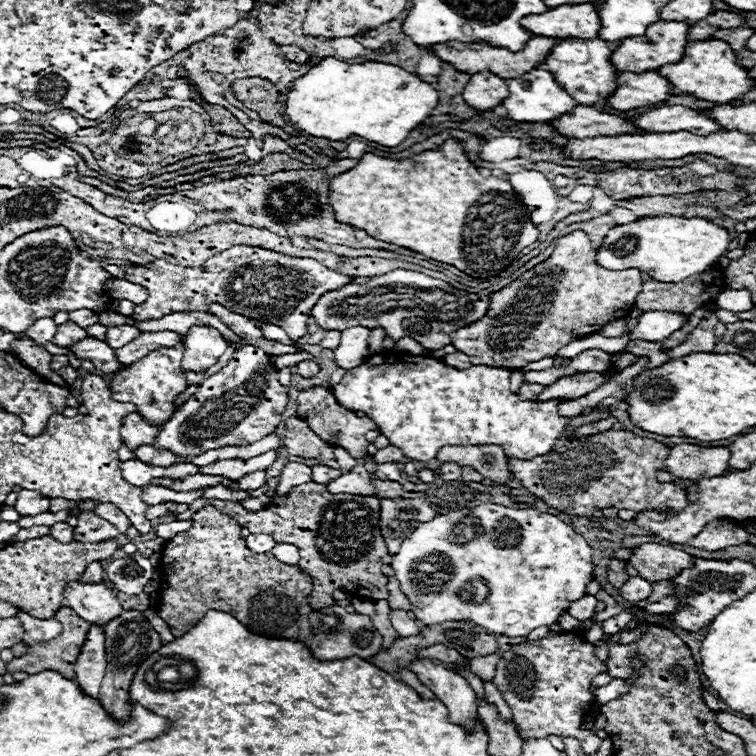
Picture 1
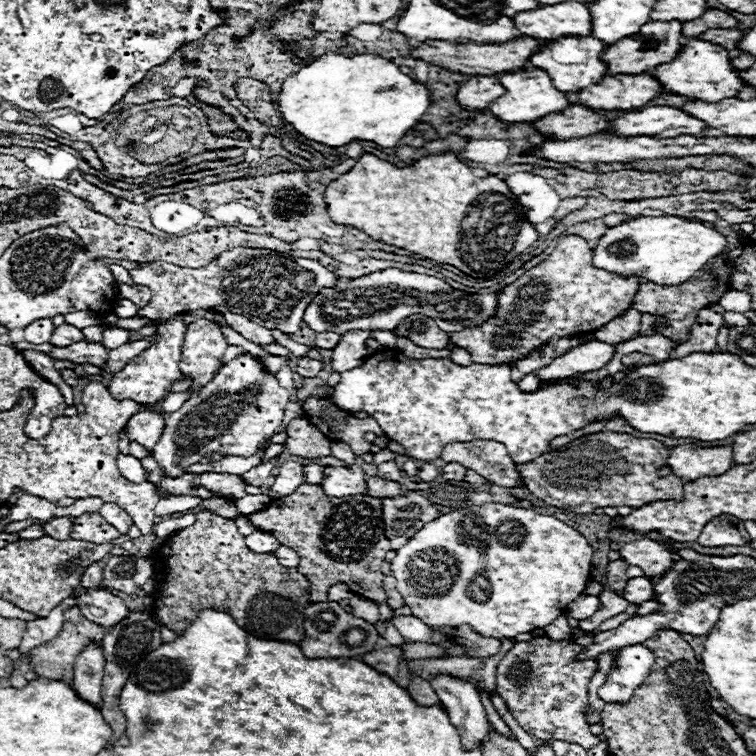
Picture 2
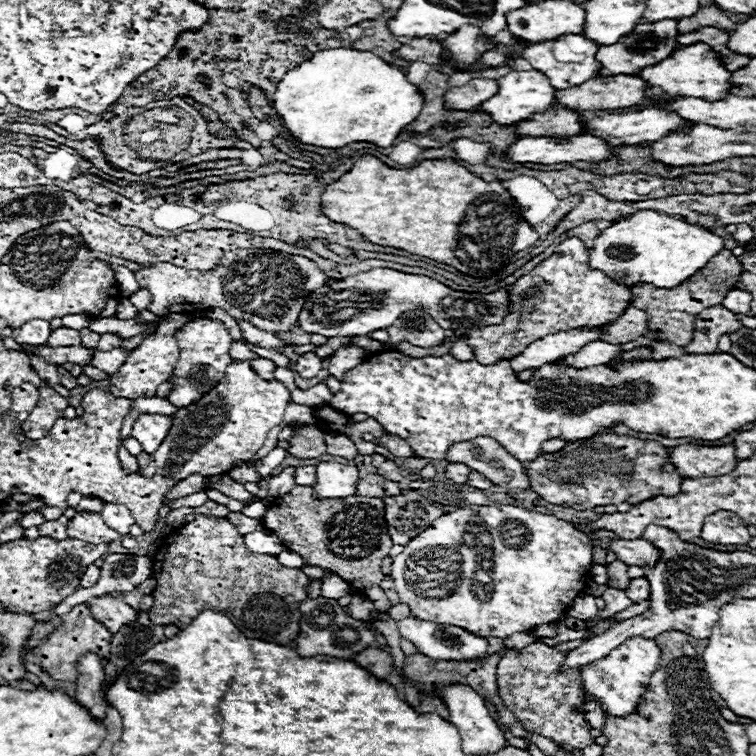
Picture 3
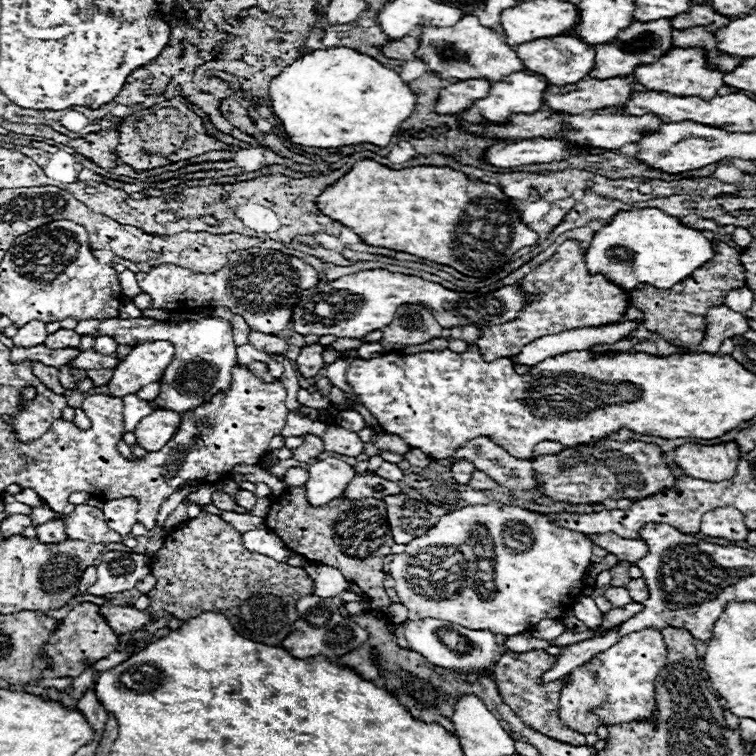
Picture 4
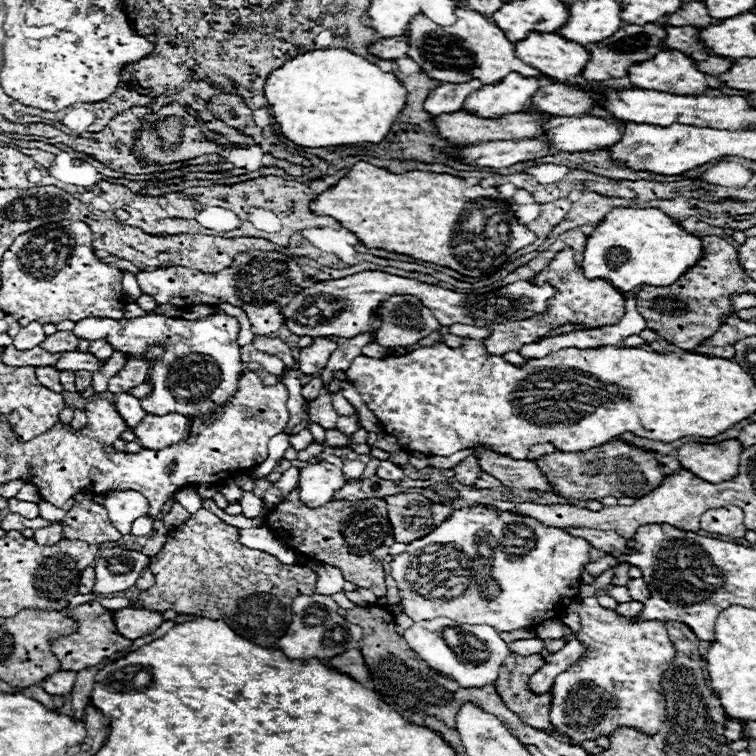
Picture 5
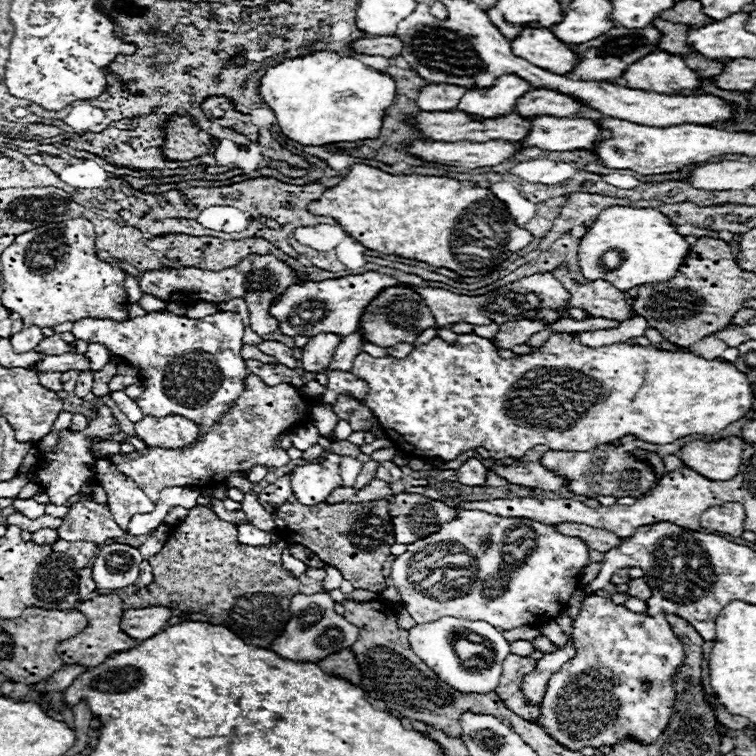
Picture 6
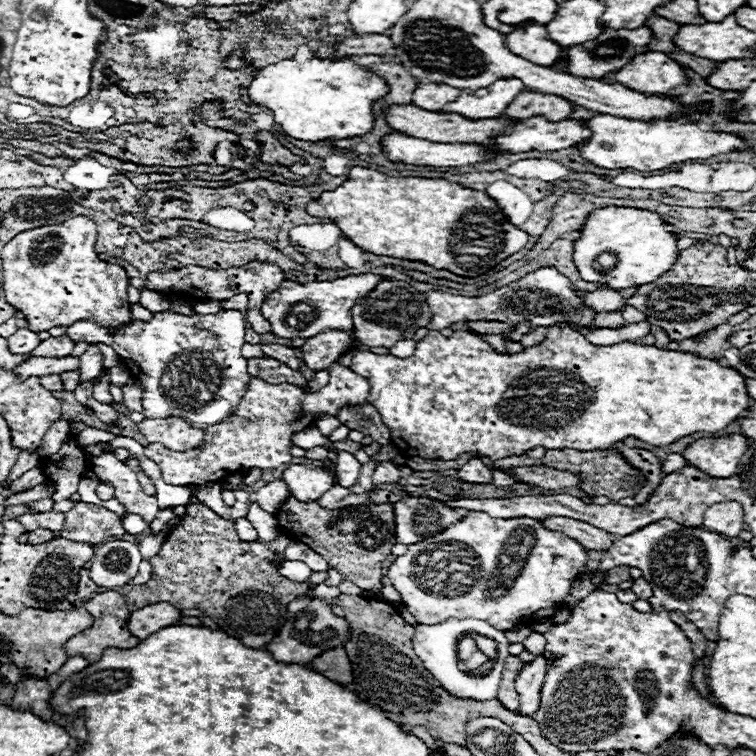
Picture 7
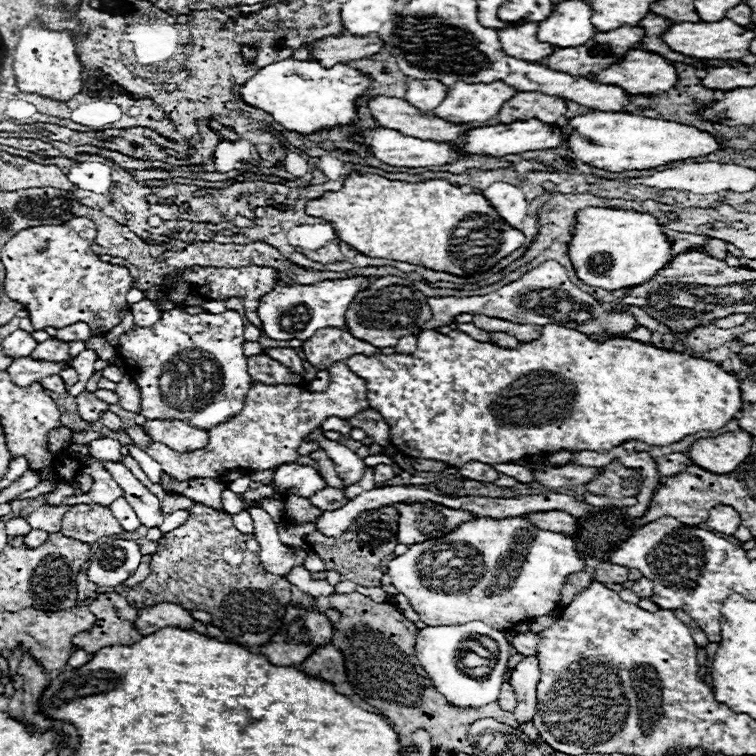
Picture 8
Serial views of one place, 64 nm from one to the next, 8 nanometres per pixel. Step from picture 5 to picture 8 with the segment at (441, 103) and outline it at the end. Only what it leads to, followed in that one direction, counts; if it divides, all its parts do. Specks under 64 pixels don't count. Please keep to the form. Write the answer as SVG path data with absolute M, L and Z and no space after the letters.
M412 80L408 84L406 100L410 106L418 110L432 110L446 98L446 86L440 86L440 82L416 82Z

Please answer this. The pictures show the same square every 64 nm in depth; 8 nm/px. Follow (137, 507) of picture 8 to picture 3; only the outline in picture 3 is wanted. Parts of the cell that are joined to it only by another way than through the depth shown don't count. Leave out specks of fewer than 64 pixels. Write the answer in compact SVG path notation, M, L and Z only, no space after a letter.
M106 502L104 504L104 510L100 512L104 522L108 526L112 526L112 530L116 530L118 534L128 534L130 532L130 526L134 524L134 518L132 518L132 512L124 506L124 504L112 504L112 502Z

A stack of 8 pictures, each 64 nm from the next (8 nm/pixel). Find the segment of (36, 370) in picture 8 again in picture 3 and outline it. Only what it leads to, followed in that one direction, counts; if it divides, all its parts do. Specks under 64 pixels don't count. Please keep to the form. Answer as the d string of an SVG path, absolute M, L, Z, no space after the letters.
M120 348L110 350L110 352L98 352L98 350L94 350L90 366L96 366L98 370L104 370L106 374L114 374L114 372L124 364L124 358L126 358L128 354L130 354L130 352L124 352L124 350L120 350Z

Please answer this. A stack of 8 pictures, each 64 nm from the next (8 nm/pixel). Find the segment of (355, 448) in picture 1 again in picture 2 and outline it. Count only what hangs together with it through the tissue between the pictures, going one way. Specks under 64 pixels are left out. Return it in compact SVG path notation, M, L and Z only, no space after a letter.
M306 400L304 412L308 420L328 438L346 442L356 456L370 452L370 442L364 440L366 432L374 432L376 436L384 436L382 428L374 418L354 418L352 414L332 406L330 400Z

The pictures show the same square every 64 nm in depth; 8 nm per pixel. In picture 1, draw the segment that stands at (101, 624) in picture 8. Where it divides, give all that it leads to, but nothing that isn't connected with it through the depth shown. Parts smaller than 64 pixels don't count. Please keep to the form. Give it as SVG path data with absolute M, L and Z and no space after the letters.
M62 606L58 612L56 612L56 618L62 622L64 630L60 632L58 638L50 640L50 642L42 642L42 644L36 644L36 646L28 646L28 652L22 656L22 658L14 658L12 662L8 662L8 672L14 674L14 672L28 672L28 674L38 674L38 672L44 672L44 670L54 670L58 674L62 674L64 678L74 678L74 662L80 654L80 648L84 646L86 642L86 636L90 632L90 622L86 622L84 618L80 618L72 608L68 606Z

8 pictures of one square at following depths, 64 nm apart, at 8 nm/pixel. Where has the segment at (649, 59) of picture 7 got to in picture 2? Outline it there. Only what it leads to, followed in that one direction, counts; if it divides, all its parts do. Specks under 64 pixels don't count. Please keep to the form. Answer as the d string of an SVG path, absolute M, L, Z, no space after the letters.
M688 40L688 44L680 50L680 54L676 54L672 62L656 66L656 70L650 74L664 86L664 92L706 102L720 102L728 96L736 96L746 86L740 82L738 72L728 66L728 52L720 50L720 46L712 46L710 42L700 40Z

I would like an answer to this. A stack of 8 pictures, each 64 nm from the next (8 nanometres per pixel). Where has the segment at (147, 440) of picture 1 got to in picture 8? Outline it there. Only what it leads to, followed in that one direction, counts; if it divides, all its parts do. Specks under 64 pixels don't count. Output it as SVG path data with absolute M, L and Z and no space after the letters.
M146 420L142 426L154 442L162 442L176 452L194 452L208 444L206 430L192 428L180 420Z

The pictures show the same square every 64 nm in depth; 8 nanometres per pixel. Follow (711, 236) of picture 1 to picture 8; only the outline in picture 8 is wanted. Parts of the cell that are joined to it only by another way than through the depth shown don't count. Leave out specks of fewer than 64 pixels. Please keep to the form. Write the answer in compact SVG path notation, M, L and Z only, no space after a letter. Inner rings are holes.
M584 208L576 214L572 240L568 242L568 256L576 270L576 276L584 284L604 290L642 284L672 260L670 242L662 234L662 226L656 222L656 218L652 218L650 214L614 208ZM594 256L608 256L608 268L602 272L594 272Z

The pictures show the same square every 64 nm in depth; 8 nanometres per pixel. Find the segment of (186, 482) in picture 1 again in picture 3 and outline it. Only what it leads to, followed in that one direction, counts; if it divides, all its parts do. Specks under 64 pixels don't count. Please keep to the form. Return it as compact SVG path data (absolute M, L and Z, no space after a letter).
M220 474L220 478L206 478L206 486L214 488L214 490L220 490L222 494L226 494L230 498L236 498L240 502L250 502L254 498L250 492L244 490L242 484L236 484L228 474Z

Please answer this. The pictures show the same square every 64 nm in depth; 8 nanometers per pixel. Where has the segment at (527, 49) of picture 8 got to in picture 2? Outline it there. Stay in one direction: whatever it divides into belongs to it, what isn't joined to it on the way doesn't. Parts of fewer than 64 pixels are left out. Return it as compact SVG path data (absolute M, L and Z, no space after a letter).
M568 36L568 38L558 38L558 40L548 42L546 46L542 46L538 52L534 52L530 56L530 62L536 68L546 70L556 88L560 88L564 92L582 90L584 86L596 84L600 78L606 76L608 68L598 58L604 48L606 48L606 44L604 42L596 42L596 38L592 38L592 36L588 36L586 40L574 40L574 36Z

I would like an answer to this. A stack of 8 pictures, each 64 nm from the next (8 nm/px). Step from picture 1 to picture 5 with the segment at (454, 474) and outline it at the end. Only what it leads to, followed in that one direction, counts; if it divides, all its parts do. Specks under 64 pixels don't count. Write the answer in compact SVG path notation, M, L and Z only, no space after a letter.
M474 456L464 458L464 460L462 460L460 464L456 464L452 470L456 472L456 480L460 480L460 484L464 484L464 486L474 486L476 480L478 480L478 476L480 476L480 472L482 472L480 462L478 462L478 458L474 458Z

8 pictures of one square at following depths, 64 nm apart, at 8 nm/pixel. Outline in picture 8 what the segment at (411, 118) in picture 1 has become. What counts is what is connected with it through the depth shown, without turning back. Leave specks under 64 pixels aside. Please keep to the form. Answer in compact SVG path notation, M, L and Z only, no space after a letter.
M290 58L258 70L256 76L242 84L240 98L248 106L268 112L286 130L310 134L322 128L332 128L336 124L348 126L352 120L356 120L356 100L362 98L368 88L368 78L364 78L364 74L358 70L352 70L348 64L322 68L316 62Z

